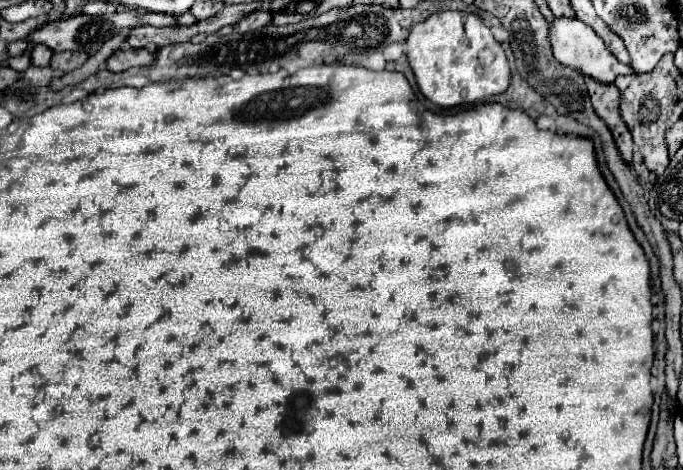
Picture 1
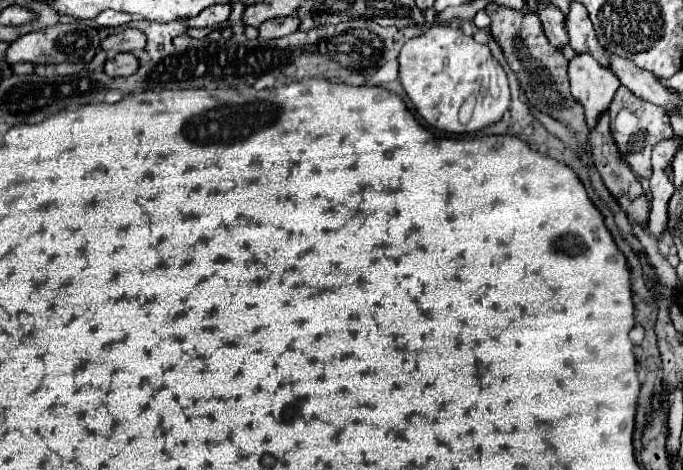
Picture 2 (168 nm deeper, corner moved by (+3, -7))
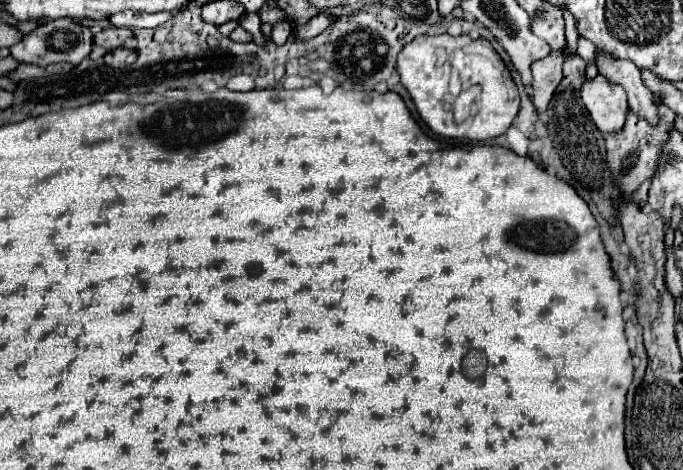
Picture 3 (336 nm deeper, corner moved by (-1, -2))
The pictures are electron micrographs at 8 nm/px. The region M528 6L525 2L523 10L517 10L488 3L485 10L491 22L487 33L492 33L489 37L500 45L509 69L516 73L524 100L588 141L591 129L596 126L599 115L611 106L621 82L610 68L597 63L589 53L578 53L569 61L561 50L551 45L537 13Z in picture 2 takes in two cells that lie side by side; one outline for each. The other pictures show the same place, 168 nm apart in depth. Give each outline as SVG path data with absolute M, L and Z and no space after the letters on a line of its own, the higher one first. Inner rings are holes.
M495 2L488 3L486 13L490 17L488 34L494 39L506 58L509 69L516 73L521 88L522 97L536 111L546 113L556 121L566 125L581 139L589 140L590 130L585 122L584 108L570 94L567 68L569 60L562 51L551 45L544 34L542 22L525 2L523 10L517 10Z
M578 53L574 59L568 62L567 75L569 81L570 94L573 99L581 103L584 108L585 122L591 131L599 120L599 115L604 114L611 106L611 101L615 98L616 91L621 82L610 68L603 67L589 53Z

